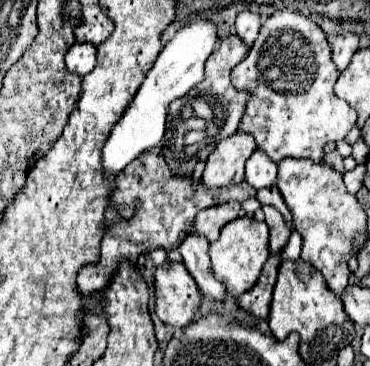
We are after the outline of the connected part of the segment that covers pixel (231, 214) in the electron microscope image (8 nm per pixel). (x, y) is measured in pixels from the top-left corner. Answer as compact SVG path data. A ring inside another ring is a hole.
M229 201L229 203L221 203L209 209L203 209L201 213L197 213L195 223L193 223L193 233L195 235L203 235L209 241L215 241L219 237L219 229L237 219L241 211L241 203L237 201Z

